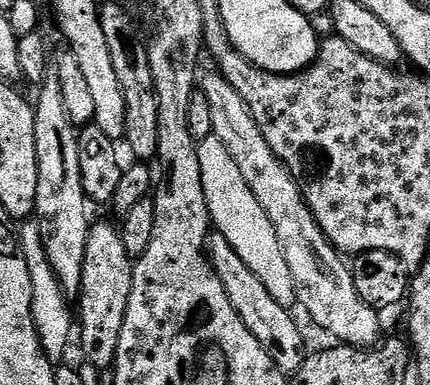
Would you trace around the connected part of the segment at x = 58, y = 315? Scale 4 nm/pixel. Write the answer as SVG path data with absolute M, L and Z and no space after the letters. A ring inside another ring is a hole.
M25 221L20 224L20 227L19 253L27 261L27 273L31 273L31 313L35 321L35 329L45 355L50 363L57 365L64 360L61 358L64 357L65 350L69 347L69 338L72 335L74 338L75 311L55 277L55 269L51 267L51 261L47 257L47 249L43 245L39 225L36 221Z

